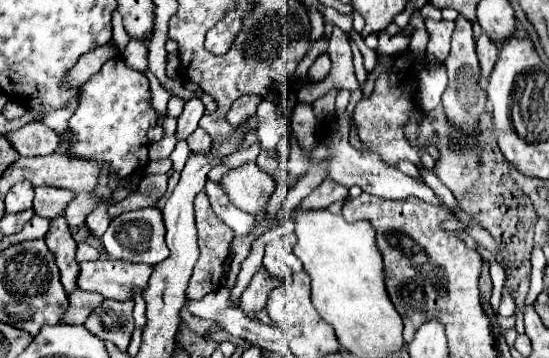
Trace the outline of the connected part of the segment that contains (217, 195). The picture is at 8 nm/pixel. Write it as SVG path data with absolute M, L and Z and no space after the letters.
M206 181L206 187L204 187L206 195L210 195L210 203L214 207L214 213L228 225L234 229L236 235L244 235L248 231L252 231L254 227L254 217L242 209L238 209L236 205L230 203L224 187L216 181Z

